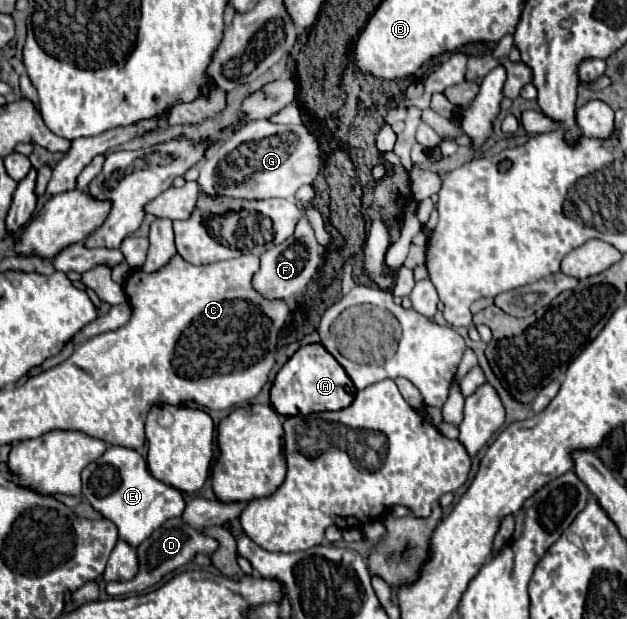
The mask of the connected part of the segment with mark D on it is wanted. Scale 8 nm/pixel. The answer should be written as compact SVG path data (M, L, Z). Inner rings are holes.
M174 517L170 521L166 521L164 525L160 525L138 549L138 563L140 569L136 573L136 577L132 581L120 581L120 583L108 583L106 585L106 593L110 597L122 597L122 595L130 595L130 593L140 593L140 591L148 591L150 587L154 587L156 583L160 583L160 579L164 579L168 573L176 571L178 567L194 561L196 555L204 553L204 555L212 555L218 549L218 541L204 535L200 529L190 527L186 521L182 521L180 517Z

